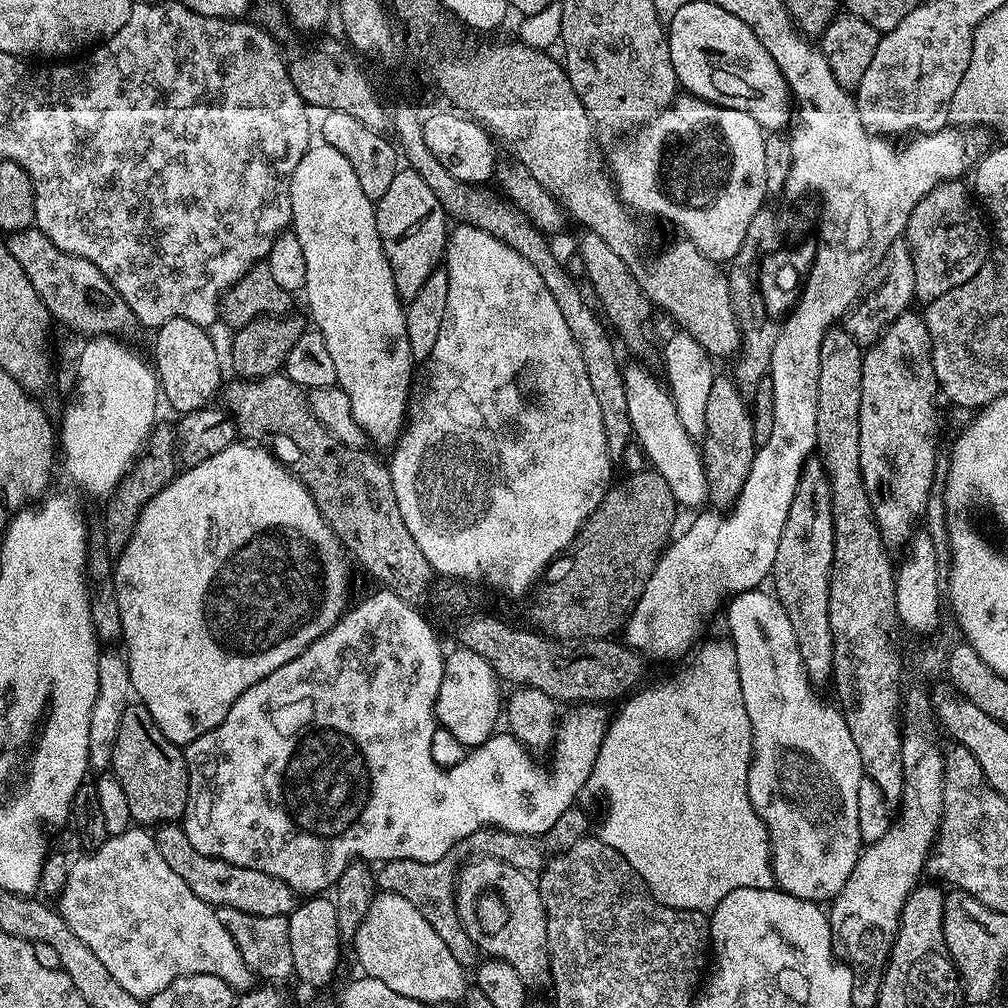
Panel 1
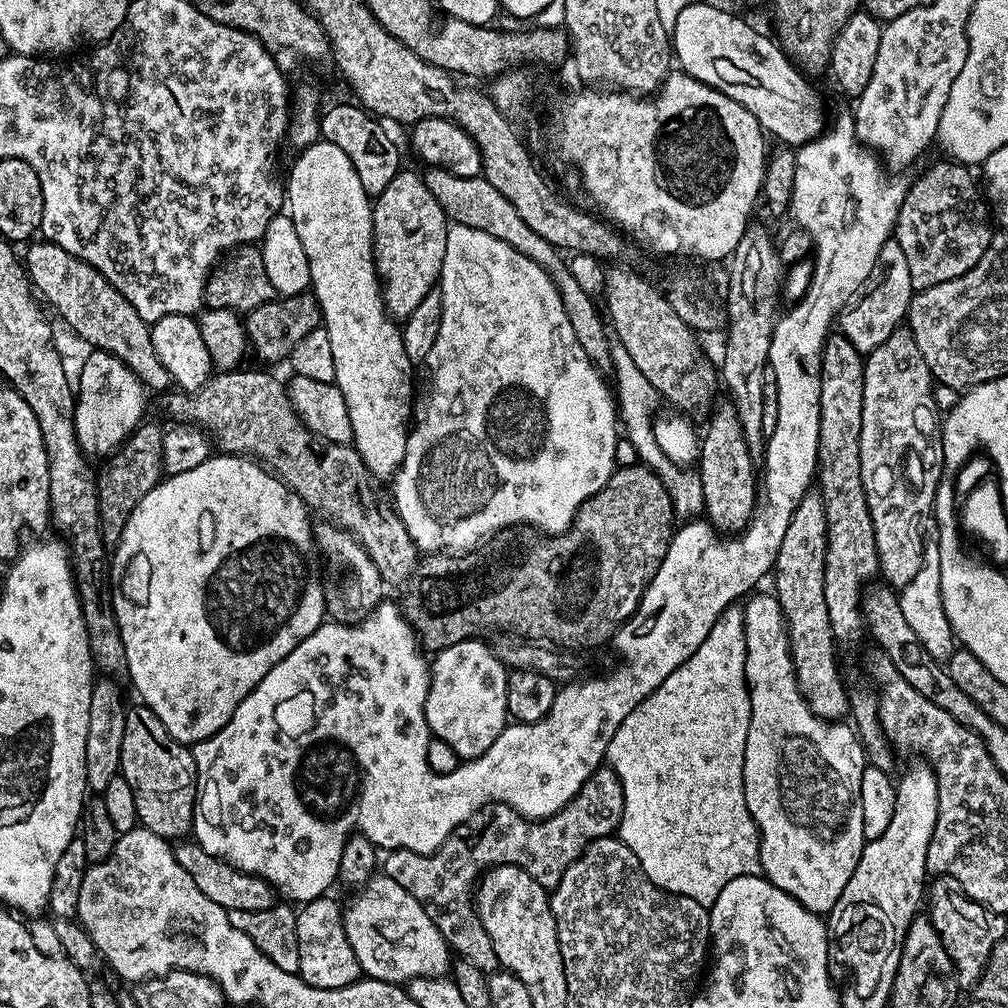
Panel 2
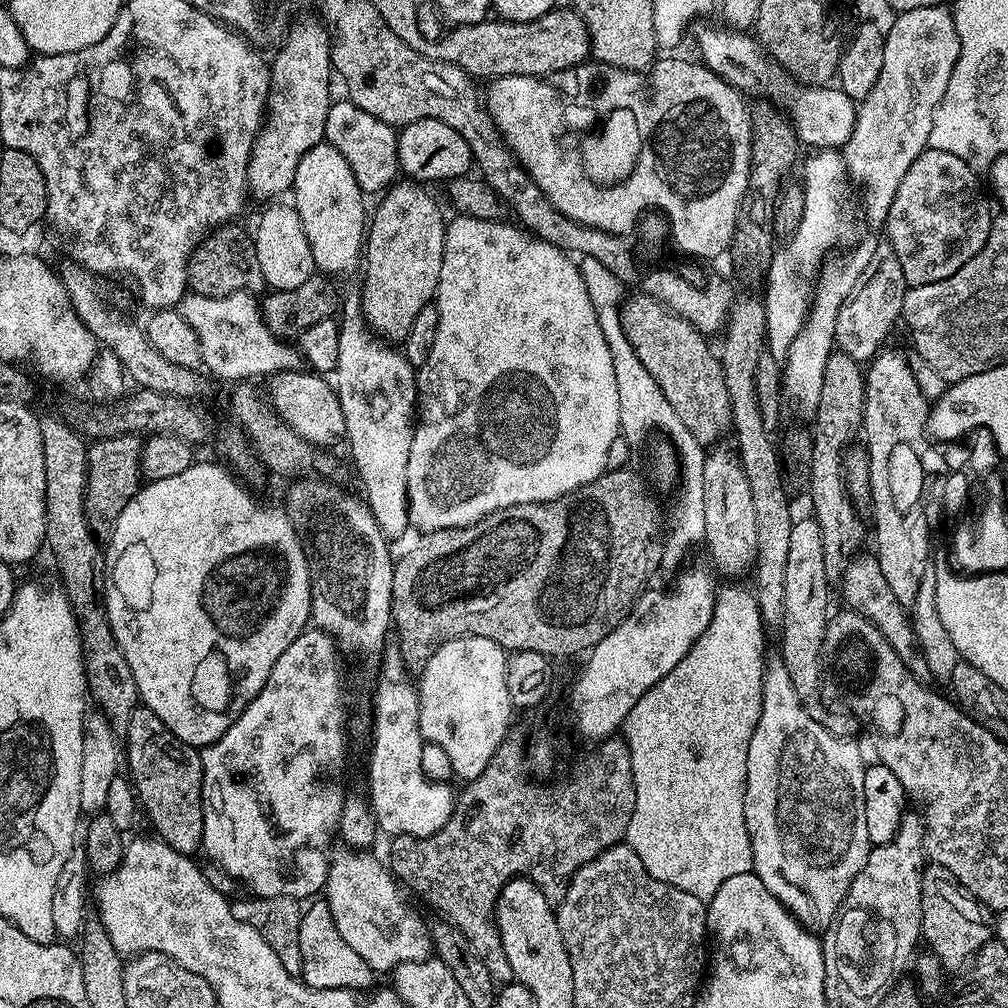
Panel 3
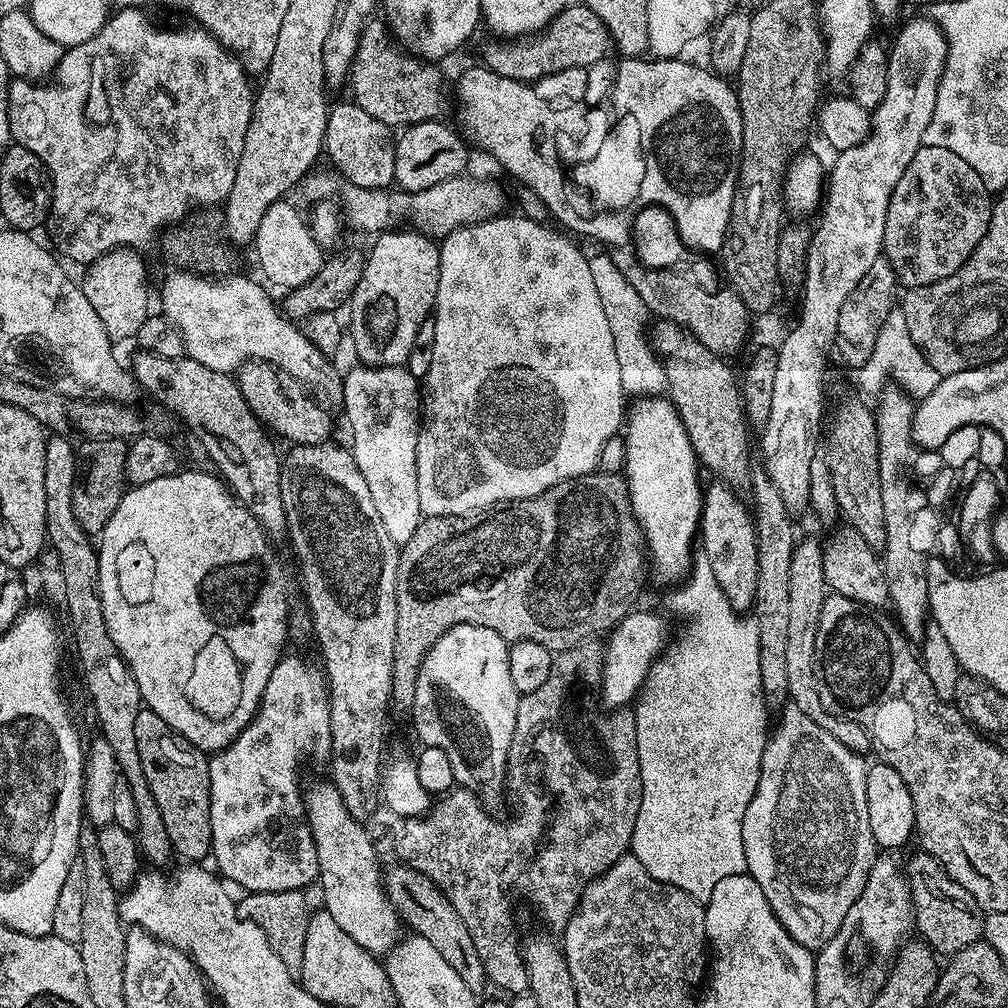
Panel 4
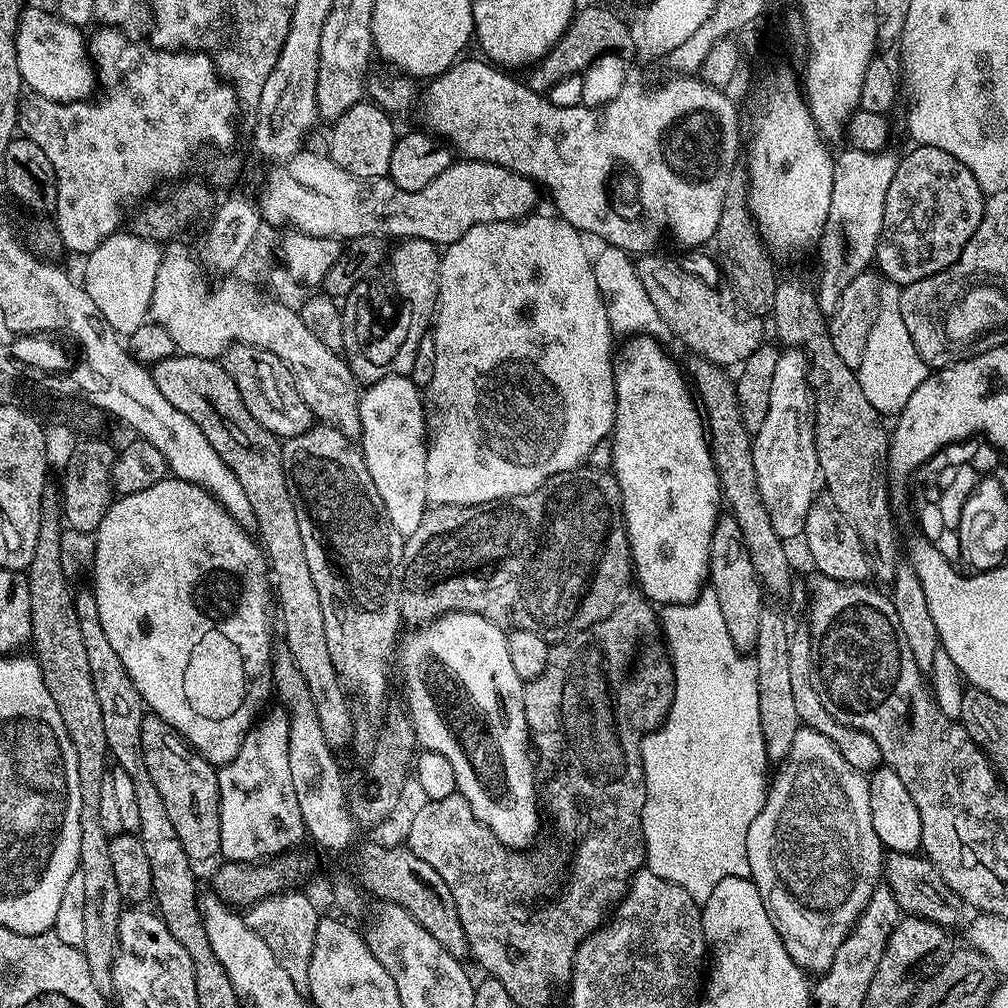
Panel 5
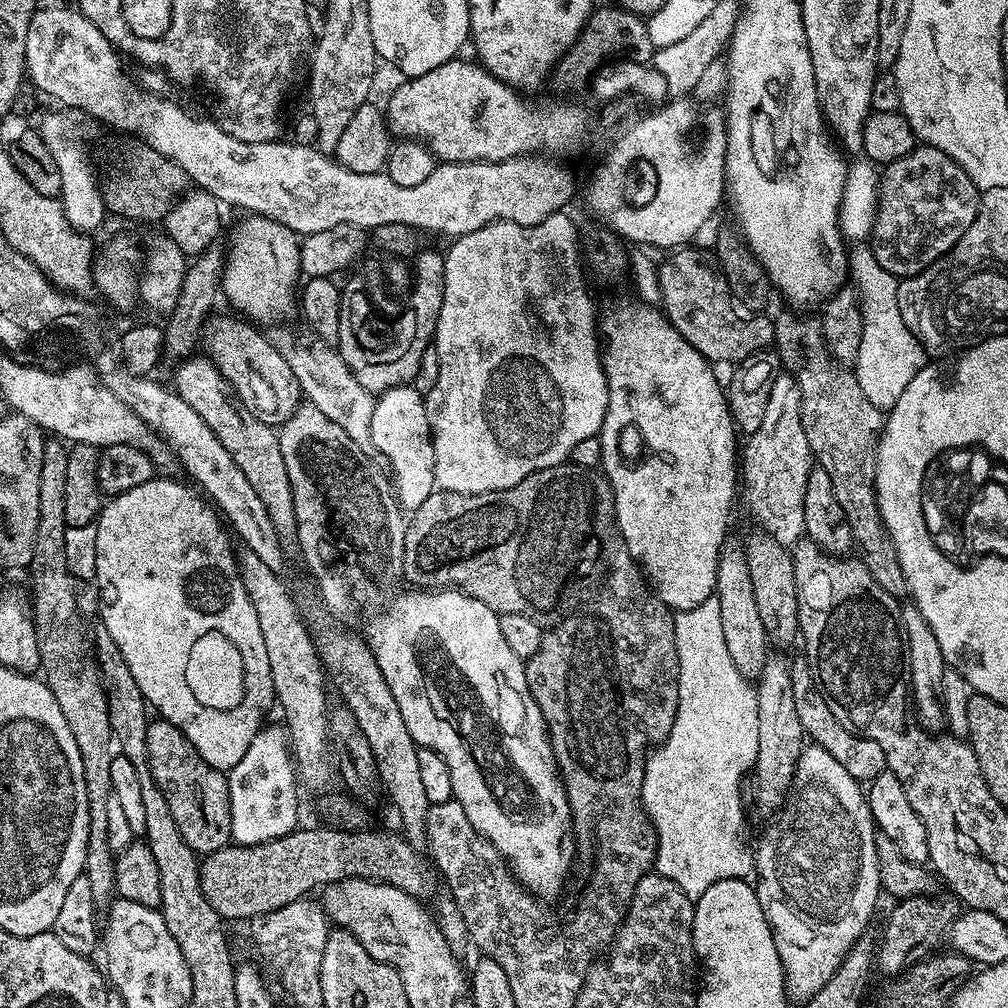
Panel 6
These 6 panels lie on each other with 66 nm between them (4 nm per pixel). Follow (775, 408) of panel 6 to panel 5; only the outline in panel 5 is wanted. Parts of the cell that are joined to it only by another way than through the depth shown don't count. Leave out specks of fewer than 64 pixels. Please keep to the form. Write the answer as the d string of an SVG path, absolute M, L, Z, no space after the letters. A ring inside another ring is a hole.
M800 350L781 351L778 358L778 366L774 369L774 382L770 385L770 410L764 419L762 430L758 430L752 436L752 453L754 454L754 474L758 478L758 494L762 494L762 502L770 514L770 526L774 526L774 534L778 534L780 539L791 542L792 539L799 537L806 526L806 514L810 514L812 499L818 495L818 481L821 479L820 463L816 453L816 435L814 434L814 422L816 421L816 401L812 399L812 387L808 384L808 361L805 353Z

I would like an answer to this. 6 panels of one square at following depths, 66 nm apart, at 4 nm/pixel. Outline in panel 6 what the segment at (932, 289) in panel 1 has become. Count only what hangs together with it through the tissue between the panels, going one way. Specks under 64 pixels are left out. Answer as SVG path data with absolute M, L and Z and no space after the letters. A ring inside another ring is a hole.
M918 146L906 158L883 165L870 243L874 258L898 278L916 276L944 256L978 214L981 189L942 150Z

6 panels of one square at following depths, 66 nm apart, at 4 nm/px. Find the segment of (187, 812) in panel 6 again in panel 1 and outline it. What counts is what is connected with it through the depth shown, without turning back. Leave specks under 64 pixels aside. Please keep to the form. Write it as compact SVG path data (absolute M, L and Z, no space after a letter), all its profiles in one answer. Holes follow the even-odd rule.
M139 702L129 703L128 709L122 714L122 722L118 725L118 738L114 742L114 754L112 755L110 772L111 775L118 778L118 782L122 782L122 790L125 791L130 805L130 814L137 825L159 826L179 821L183 817L186 810L186 802L188 801L188 767L184 761L184 749L181 745L170 742L170 738L166 738L166 734L162 734L162 730L158 730L158 722L154 722L154 718L150 718L150 710L146 710L144 705Z

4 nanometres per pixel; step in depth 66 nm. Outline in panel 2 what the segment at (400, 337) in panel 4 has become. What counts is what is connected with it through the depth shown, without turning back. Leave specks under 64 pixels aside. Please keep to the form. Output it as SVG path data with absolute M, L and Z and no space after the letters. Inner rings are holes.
M401 170L382 190L382 194L375 197L372 206L372 249L376 260L376 273L380 276L382 291L384 294L384 308L388 315L397 322L402 322L437 287L440 271L442 270L442 258L446 258L446 234L450 221L445 216L442 206L426 190L426 182L418 171L408 172Z

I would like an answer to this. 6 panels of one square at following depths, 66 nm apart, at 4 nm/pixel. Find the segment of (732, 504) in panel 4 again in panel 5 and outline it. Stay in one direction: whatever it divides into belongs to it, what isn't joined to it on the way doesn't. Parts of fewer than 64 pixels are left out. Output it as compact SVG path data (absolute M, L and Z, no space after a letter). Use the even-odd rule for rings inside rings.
M731 514L721 515L714 526L714 538L710 540L710 558L708 559L708 579L710 591L718 598L718 607L722 610L722 618L726 621L726 630L730 630L730 638L734 638L734 646L741 650L752 650L758 638L758 617L766 606L766 593L760 583L754 562L750 560L750 550L746 548L744 535L738 522Z

